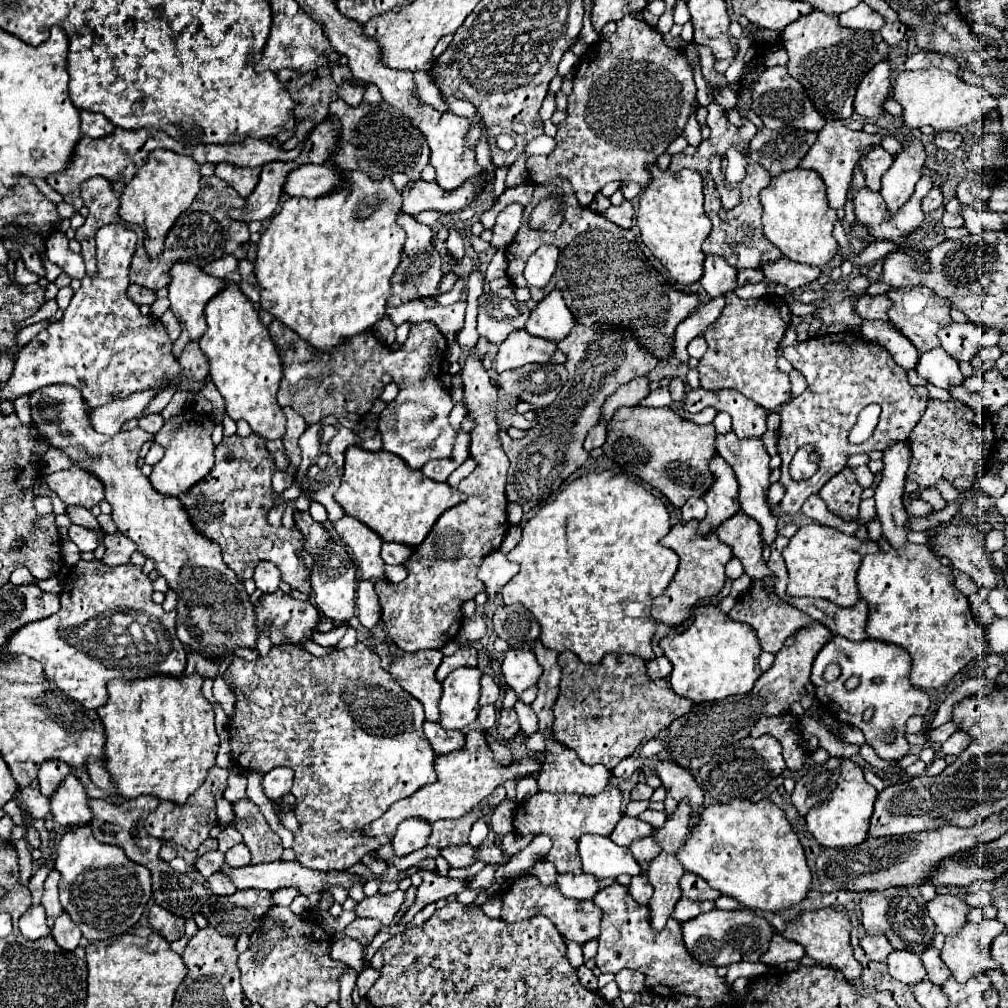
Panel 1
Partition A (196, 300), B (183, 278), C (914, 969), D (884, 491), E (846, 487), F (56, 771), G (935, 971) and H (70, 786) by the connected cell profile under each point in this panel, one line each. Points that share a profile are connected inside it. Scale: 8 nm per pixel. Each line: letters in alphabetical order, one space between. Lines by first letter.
A B
C
D
E
F
G
H

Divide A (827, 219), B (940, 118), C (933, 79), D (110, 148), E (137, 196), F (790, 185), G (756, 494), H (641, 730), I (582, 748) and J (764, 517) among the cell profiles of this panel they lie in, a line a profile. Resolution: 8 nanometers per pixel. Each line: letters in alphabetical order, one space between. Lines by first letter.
A F
B C
D
E
G J
H I

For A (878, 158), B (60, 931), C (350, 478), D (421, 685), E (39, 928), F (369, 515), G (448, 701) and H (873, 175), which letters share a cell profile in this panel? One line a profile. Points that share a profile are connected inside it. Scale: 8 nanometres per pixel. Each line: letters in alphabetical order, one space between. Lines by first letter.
A H
B
C F
D
E
G

